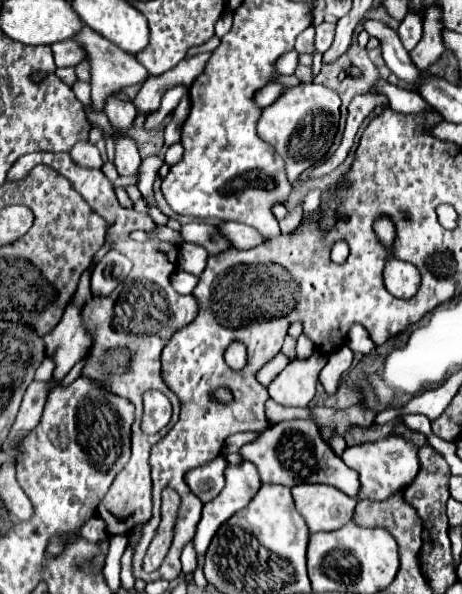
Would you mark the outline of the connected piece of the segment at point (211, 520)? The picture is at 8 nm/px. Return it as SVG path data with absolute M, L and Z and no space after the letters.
M225 454L225 458L229 460L229 468L227 468L227 472L225 472L227 486L225 486L225 490L223 490L217 498L213 498L211 502L203 504L203 514L201 514L201 520L199 520L199 524L197 524L197 532L195 532L195 536L193 536L193 546L195 546L197 556L205 554L205 550L207 550L211 538L215 536L217 528L219 528L225 520L229 520L237 510L245 508L245 506L249 504L249 500L255 496L255 492L259 490L259 486L261 486L257 468L255 468L251 462L245 462L239 454Z

